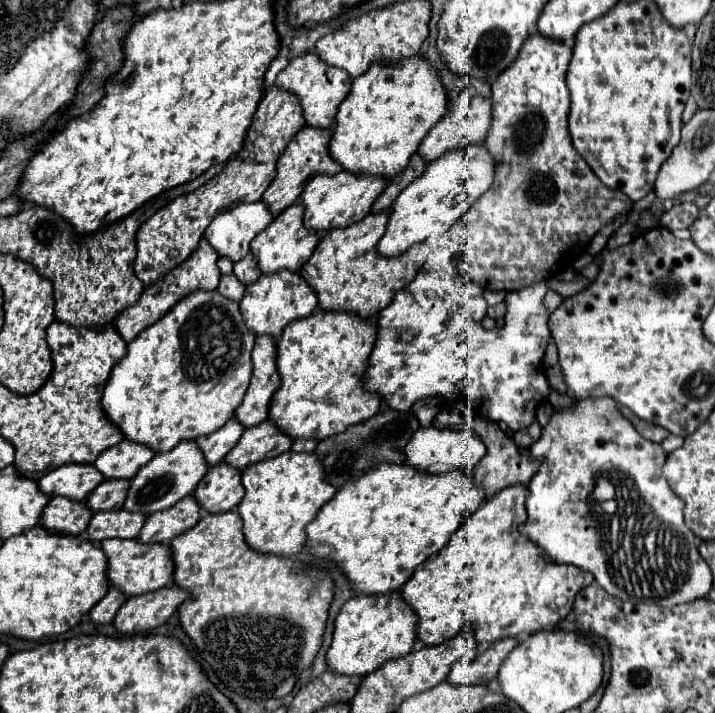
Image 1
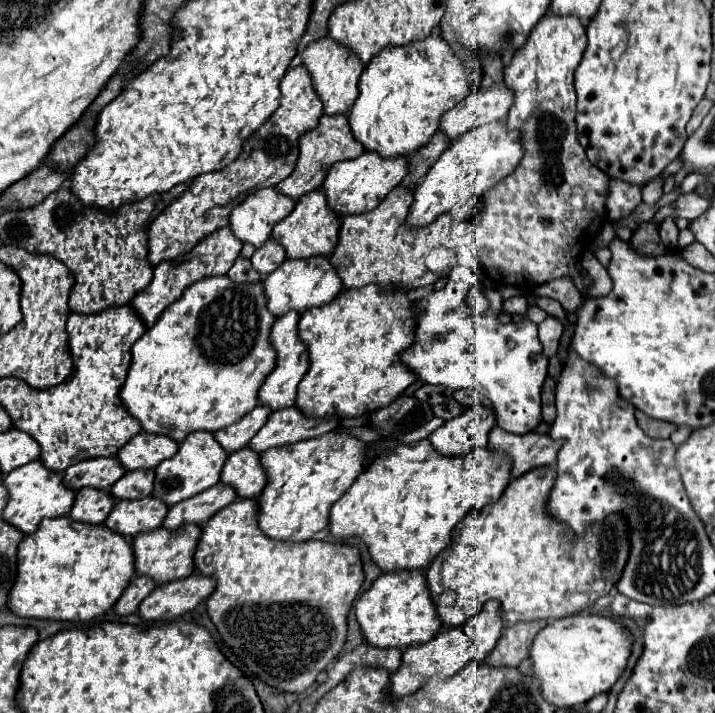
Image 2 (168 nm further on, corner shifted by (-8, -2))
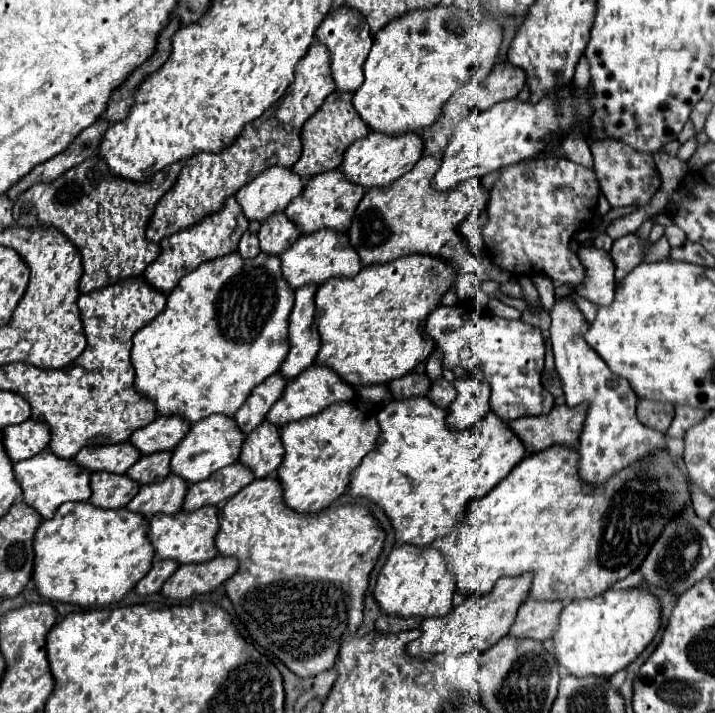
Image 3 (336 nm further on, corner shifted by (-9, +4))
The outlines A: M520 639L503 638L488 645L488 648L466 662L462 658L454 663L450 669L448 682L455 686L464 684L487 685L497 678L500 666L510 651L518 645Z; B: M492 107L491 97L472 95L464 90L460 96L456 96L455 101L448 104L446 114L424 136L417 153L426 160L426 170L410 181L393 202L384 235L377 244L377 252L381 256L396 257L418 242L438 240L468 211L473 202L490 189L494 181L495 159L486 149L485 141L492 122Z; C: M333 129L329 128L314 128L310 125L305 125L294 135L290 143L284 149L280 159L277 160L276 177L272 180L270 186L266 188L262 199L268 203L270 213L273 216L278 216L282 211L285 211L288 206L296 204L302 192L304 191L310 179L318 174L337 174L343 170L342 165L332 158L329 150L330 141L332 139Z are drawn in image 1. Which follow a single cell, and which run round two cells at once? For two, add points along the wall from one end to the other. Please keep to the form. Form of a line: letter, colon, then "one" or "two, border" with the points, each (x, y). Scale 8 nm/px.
A: one
B: two, border (484, 143), (466, 144), (449, 149), (427, 163)
C: one

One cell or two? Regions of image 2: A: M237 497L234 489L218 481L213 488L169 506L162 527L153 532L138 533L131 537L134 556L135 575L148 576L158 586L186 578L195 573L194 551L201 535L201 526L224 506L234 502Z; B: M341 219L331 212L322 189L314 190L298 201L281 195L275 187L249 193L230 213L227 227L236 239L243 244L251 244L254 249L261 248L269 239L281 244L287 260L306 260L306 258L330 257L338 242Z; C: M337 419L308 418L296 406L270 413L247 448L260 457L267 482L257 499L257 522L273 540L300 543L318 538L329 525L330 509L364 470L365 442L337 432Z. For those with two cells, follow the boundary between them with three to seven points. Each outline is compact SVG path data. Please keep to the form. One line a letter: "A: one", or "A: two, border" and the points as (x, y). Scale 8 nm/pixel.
A: two, border (162, 527), (176, 530), (186, 523), (196, 523), (200, 527)
B: two, border (295, 201), (292, 209), (271, 228), (271, 238)
C: two, border (335, 430), (330, 430), (325, 434), (302, 439), (285, 446), (271, 447), (261, 455)

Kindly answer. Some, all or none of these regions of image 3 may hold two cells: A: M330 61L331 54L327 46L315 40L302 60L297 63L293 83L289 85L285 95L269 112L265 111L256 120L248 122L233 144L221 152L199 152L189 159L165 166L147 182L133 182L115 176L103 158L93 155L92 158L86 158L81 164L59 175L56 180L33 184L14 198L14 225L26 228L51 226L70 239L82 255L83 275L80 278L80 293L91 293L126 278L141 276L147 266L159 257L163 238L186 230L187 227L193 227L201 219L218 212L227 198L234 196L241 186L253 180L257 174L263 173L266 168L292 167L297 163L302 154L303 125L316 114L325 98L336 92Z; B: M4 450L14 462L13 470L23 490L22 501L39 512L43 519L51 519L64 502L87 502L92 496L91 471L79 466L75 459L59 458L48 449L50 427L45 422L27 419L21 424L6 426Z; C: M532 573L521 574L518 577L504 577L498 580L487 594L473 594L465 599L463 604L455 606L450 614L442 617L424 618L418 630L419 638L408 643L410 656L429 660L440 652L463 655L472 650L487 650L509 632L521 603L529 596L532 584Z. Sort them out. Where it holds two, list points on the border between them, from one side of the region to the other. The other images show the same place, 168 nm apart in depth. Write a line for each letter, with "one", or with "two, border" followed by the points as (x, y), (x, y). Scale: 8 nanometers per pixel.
A: two, border (184, 161), (176, 180), (156, 202), (157, 205), (145, 226), (146, 237), (159, 245)
B: two, border (47, 449), (42, 449), (30, 457), (14, 463)
C: one

